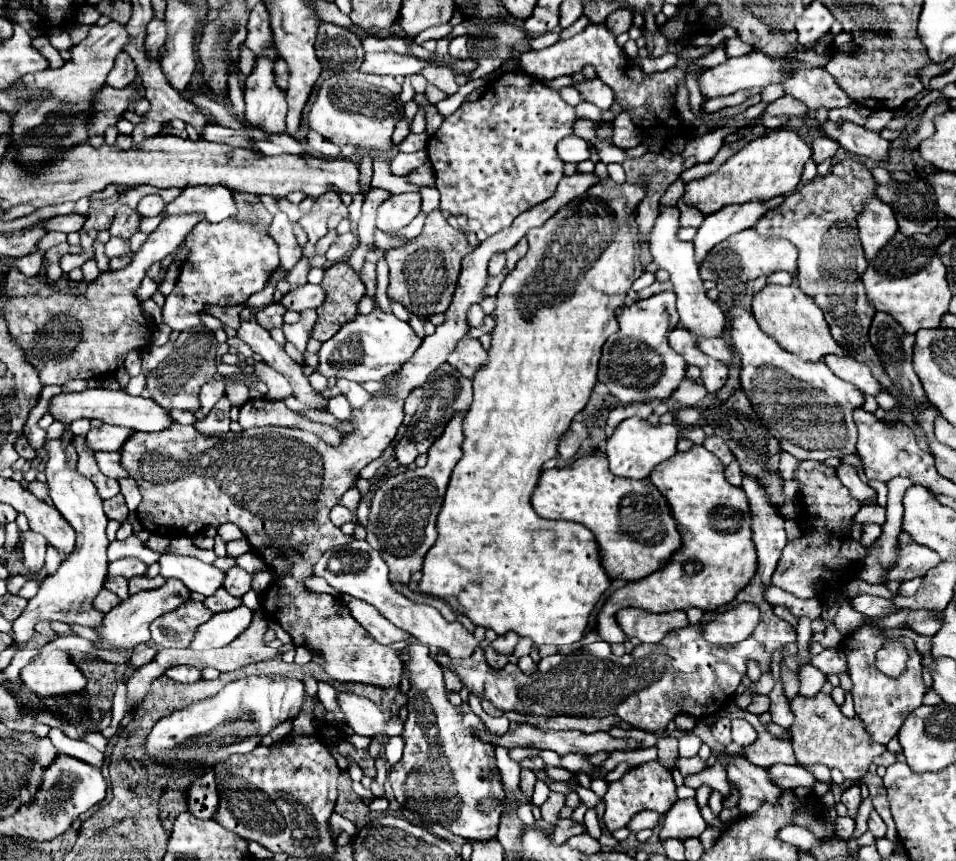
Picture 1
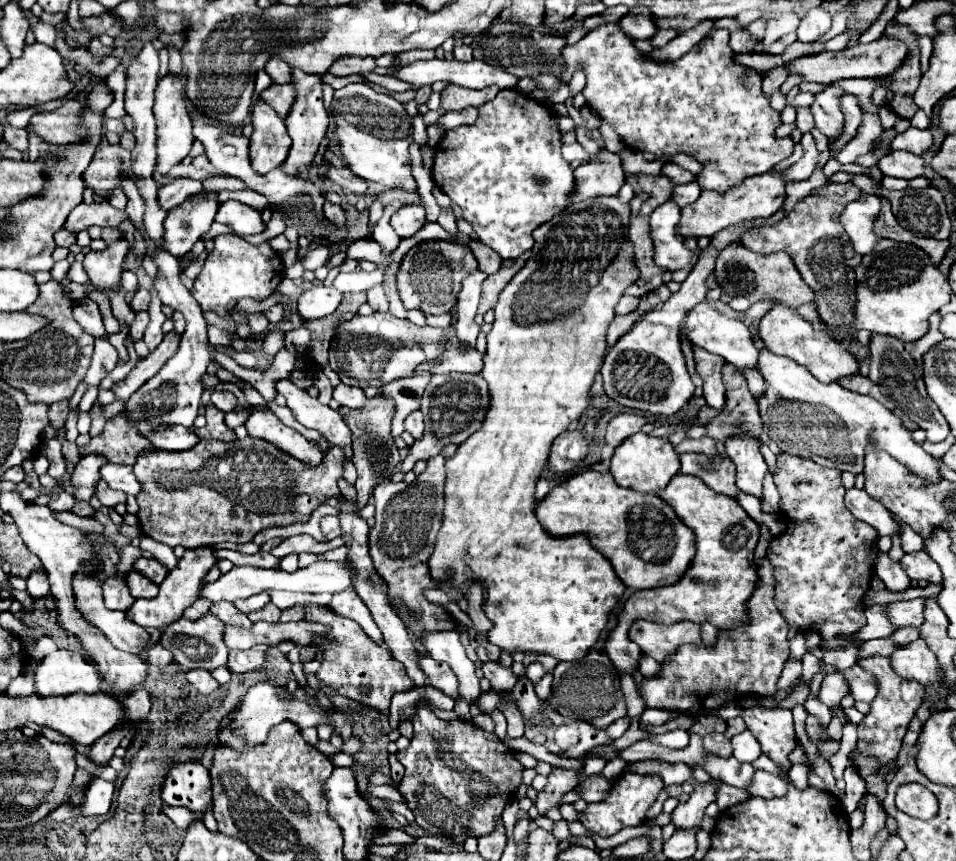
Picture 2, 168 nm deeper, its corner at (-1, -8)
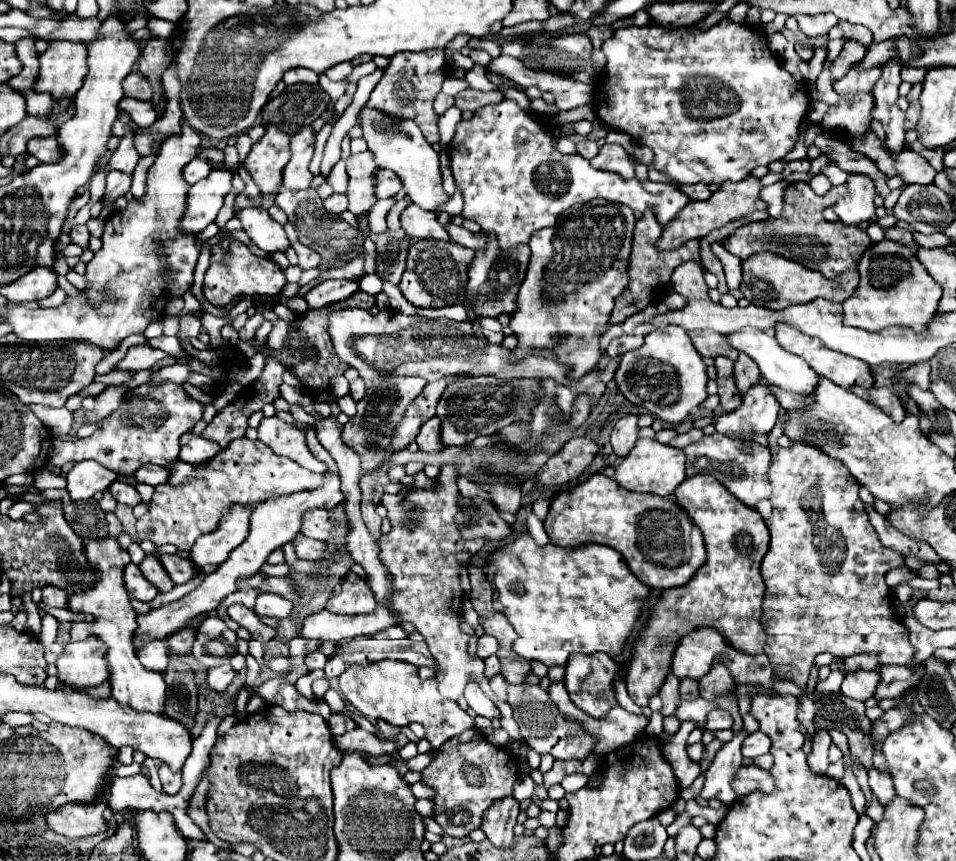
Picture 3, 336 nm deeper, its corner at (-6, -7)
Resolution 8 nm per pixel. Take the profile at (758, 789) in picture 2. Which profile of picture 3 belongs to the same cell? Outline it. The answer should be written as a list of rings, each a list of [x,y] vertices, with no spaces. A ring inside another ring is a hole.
[[[743,765],[735,773],[735,777],[731,781],[731,787],[733,787],[733,791],[735,791],[737,797],[749,795],[755,789],[771,793],[773,791],[773,779],[771,779],[769,771],[763,771],[759,767],[755,767],[755,765],[747,765],[747,767]]]

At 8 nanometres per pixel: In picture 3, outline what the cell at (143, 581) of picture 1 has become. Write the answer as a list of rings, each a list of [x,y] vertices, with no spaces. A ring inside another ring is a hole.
[[[147,555],[143,561],[141,561],[141,571],[147,579],[151,579],[151,583],[155,583],[159,587],[159,591],[171,591],[173,589],[173,581],[171,577],[167,575],[165,567],[161,565],[159,557],[157,555]]]

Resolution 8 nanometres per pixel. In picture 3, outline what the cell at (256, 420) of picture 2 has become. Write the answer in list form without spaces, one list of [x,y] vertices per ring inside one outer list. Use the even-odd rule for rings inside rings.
[[[265,417],[257,431],[259,431],[257,439],[261,443],[265,443],[267,447],[271,447],[273,453],[285,455],[313,473],[327,471],[325,463],[319,463],[317,459],[311,457],[307,443],[305,443],[305,435],[299,429],[287,425],[285,421],[281,421],[277,417]]]

